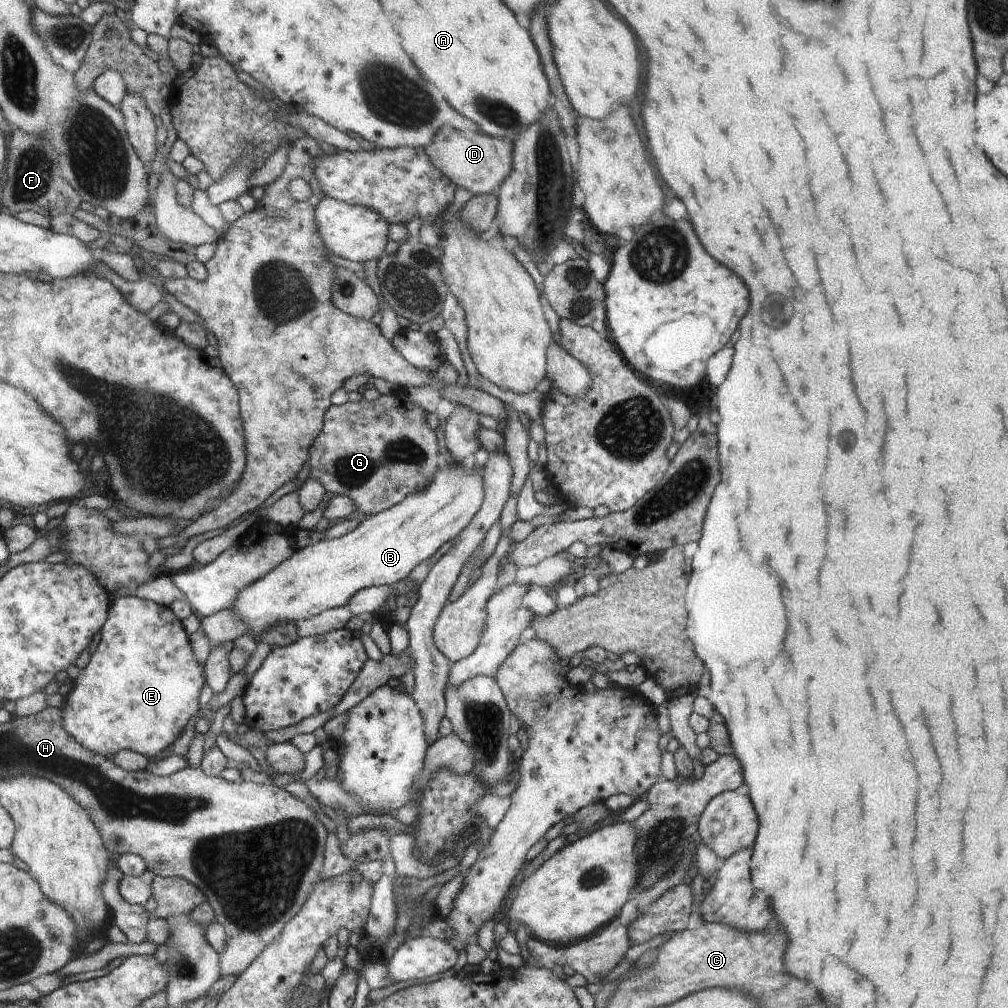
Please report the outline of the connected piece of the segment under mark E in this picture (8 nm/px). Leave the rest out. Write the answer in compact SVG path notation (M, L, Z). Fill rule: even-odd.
M134 595L122 596L112 604L91 661L73 687L66 690L64 724L72 736L98 754L115 758L120 750L136 750L155 759L176 744L188 724L200 715L200 695L206 683L206 668L199 664L190 636L173 608Z

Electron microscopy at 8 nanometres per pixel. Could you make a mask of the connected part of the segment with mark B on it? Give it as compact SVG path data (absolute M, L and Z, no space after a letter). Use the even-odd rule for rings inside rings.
M455 463L450 468L438 468L431 481L422 490L404 498L398 505L383 509L374 516L366 516L358 526L344 536L322 539L297 549L282 565L260 578L255 585L248 586L236 601L238 618L250 624L250 633L258 637L280 622L306 623L306 618L320 614L330 608L347 605L358 590L370 586L390 586L403 581L418 564L422 564L448 540L458 537L477 516L486 498L483 486L484 468L467 463Z

